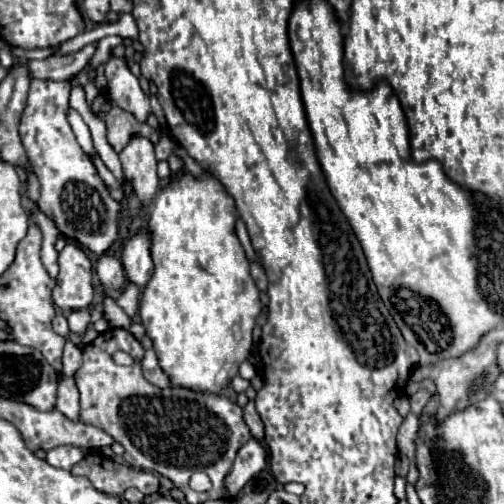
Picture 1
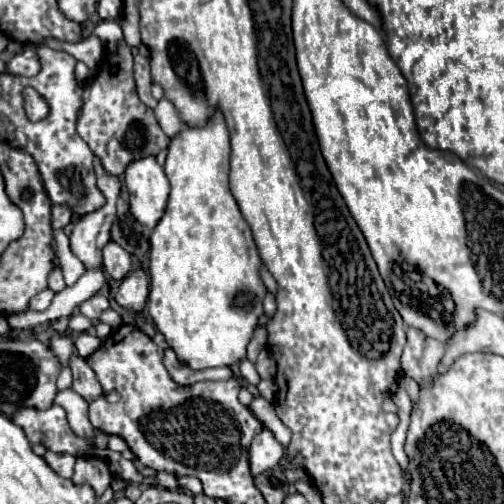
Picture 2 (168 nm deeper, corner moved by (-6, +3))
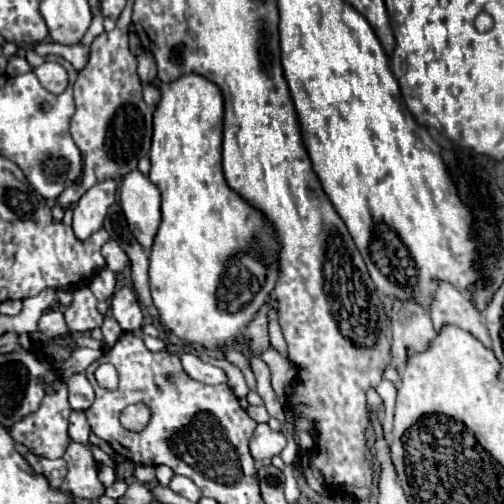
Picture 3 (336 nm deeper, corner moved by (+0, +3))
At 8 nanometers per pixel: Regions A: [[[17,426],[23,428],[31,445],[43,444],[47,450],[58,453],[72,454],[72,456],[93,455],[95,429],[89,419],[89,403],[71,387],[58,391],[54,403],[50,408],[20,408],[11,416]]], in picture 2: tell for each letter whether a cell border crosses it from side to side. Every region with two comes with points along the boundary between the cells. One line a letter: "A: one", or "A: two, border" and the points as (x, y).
A: two, border (54, 403), (65, 411), (68, 425), (73, 431), (78, 435), (93, 438)

